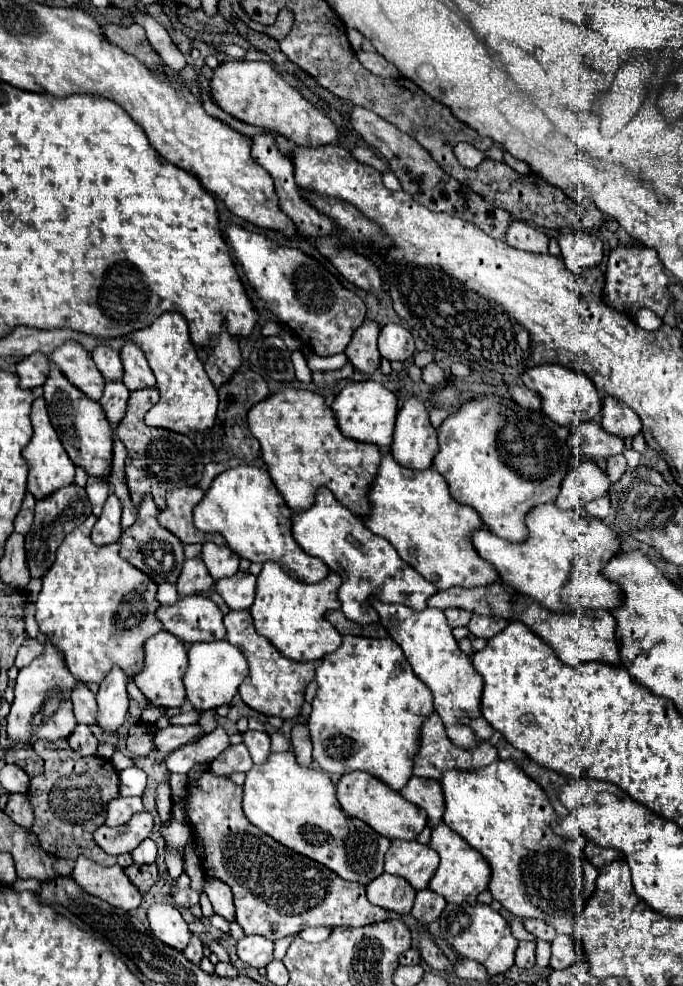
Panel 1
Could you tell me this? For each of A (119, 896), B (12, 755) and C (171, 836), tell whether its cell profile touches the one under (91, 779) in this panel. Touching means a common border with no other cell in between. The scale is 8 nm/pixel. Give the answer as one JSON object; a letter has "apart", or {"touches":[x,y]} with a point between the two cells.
{"A":{"touches":[94,860]},"B":{"touches":[40,758]},"C":"apart"}

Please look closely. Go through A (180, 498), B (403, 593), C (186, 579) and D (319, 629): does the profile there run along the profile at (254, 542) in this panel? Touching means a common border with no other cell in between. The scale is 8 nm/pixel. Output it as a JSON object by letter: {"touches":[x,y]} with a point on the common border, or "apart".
{"A":{"touches":[199,528]},"B":{"touches":[302,547]},"C":"apart","D":{"touches":[292,576]}}

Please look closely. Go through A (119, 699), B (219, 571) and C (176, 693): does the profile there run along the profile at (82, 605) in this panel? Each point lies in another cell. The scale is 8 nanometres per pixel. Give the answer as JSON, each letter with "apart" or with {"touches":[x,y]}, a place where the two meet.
{"A":{"touches":[118,666]},"B":"apart","C":{"touches":[143,658]}}

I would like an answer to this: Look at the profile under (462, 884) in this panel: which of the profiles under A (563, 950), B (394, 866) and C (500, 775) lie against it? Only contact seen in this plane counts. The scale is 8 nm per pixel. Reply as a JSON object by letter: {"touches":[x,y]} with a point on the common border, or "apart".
{"A":"apart","B":{"touches":[438,863]},"C":{"touches":[472,848]}}

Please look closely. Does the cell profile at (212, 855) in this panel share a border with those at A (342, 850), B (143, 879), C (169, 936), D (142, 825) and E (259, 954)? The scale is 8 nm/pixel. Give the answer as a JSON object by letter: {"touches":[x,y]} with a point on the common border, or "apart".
{"A":{"touches":[290,848]},"B":"apart","C":"apart","D":"apart","E":{"touches":[260,934]}}

